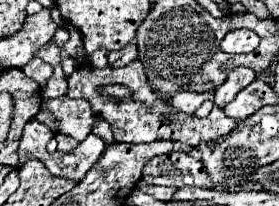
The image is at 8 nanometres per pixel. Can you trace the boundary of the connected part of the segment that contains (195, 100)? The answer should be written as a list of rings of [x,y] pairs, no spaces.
[[[178,92],[178,94],[172,96],[172,106],[178,108],[180,112],[194,114],[202,102],[212,100],[212,98],[214,98],[212,92],[206,92],[206,94],[198,94],[198,92]]]

